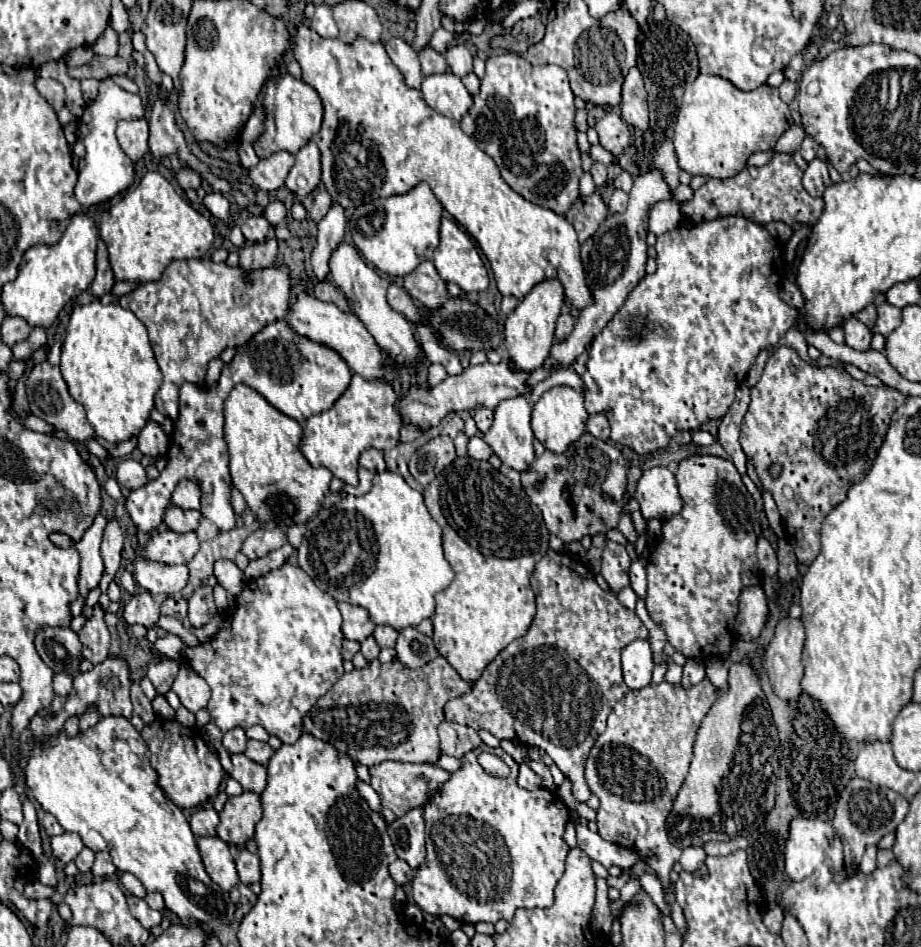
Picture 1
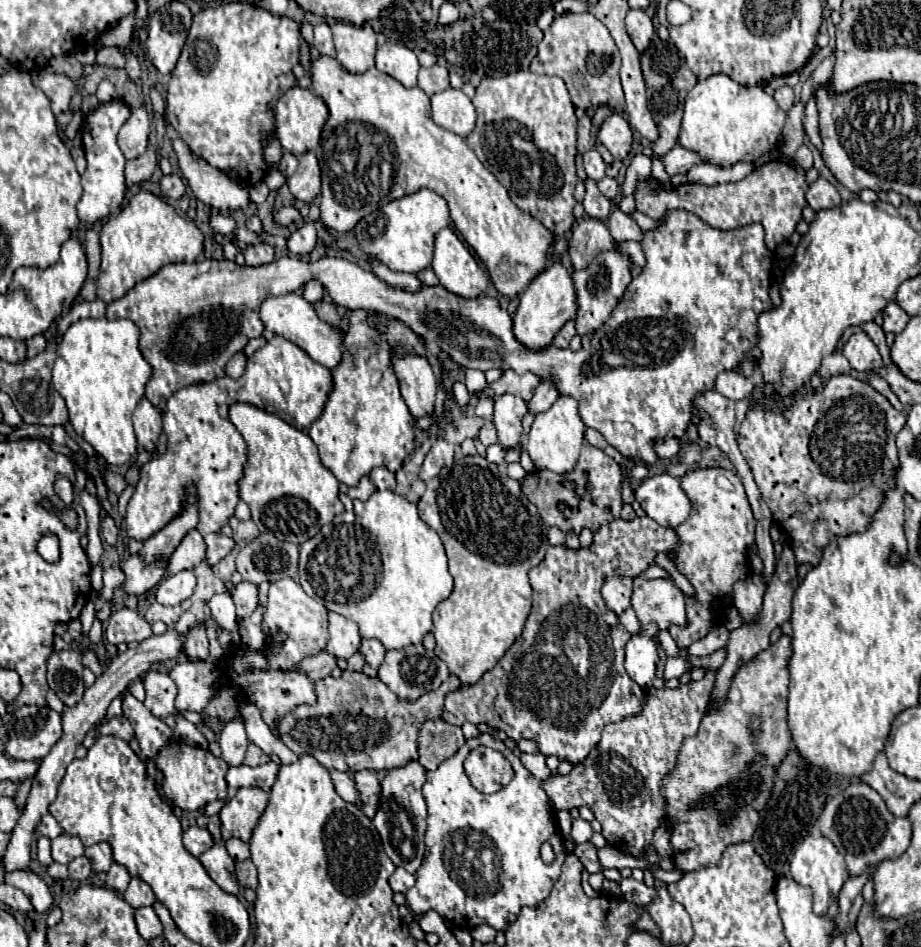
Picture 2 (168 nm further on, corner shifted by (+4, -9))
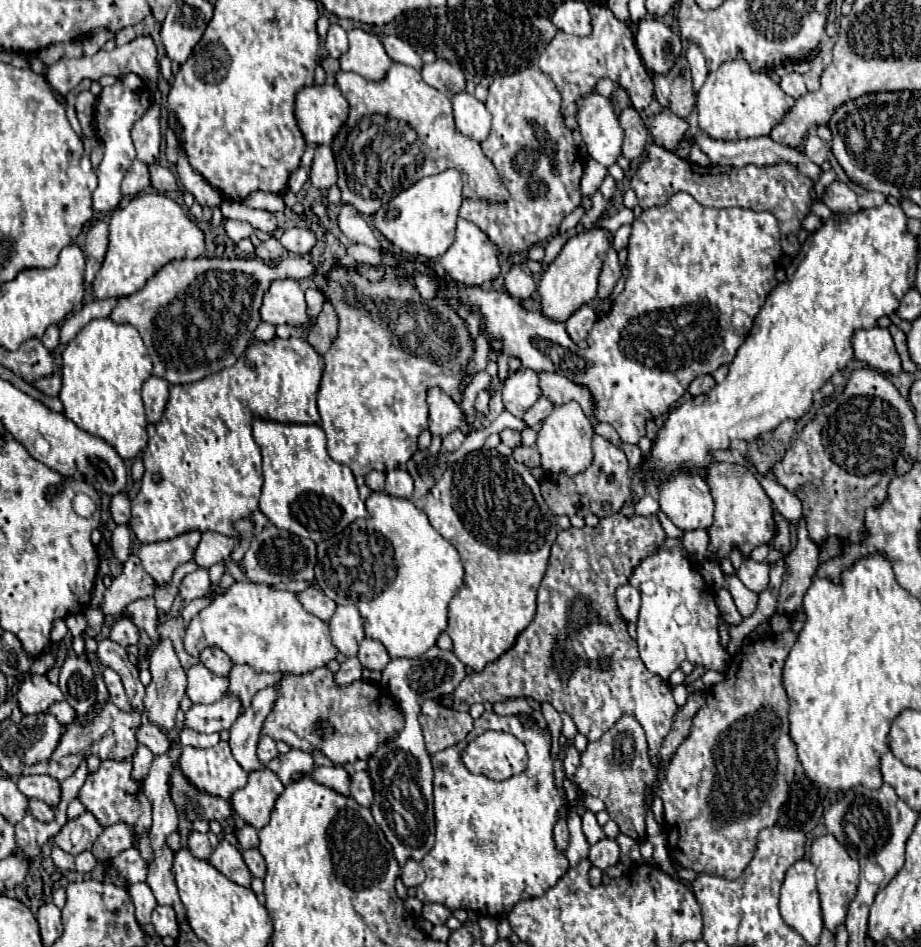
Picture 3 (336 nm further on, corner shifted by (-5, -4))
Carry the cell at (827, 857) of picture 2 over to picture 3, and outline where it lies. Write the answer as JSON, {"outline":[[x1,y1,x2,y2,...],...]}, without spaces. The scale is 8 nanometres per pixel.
{"outline":[[821,835,813,841,809,861,817,865,817,889,819,889,819,899,821,899,821,913,823,913,823,923,829,931,835,931,839,923,845,921,849,903,855,897,857,883,859,883,859,865,845,853,845,847,837,843,833,835]]}

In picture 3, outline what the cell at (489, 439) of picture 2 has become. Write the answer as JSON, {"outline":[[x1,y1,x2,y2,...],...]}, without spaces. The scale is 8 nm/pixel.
{"outline":[[503,429,501,433,501,443,505,443,507,447,517,447,521,443,521,433,519,431,513,431,513,429]]}

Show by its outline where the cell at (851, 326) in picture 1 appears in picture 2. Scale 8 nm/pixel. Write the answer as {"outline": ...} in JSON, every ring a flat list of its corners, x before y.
{"outline":[[864,332,852,334,842,346,842,354,856,372,880,372,884,368,876,344]]}

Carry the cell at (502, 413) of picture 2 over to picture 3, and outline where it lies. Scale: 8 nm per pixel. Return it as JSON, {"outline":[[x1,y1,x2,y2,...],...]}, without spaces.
{"outline":[[521,367,517,373,509,375,503,387,503,405,509,413,515,417,523,417,525,411,535,405,535,401,541,397,539,389,539,379,537,373]]}

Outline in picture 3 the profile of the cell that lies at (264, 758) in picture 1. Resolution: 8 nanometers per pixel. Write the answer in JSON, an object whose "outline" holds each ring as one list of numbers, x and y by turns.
{"outline":[[261,735,259,739,259,747,257,747,257,757,263,765,267,765,271,759,275,759,279,755,277,747,275,747,275,741,269,737,269,735]]}

